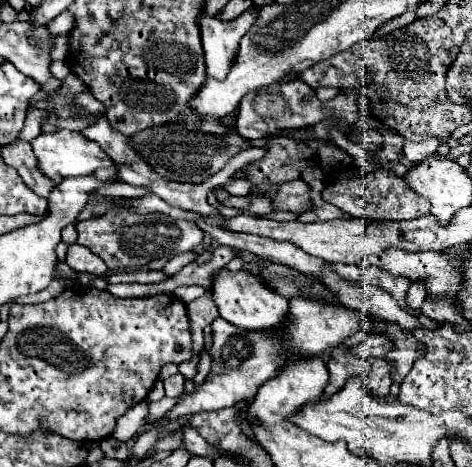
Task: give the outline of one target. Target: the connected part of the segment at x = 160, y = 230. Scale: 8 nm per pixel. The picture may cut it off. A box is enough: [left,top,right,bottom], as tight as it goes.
[78,211,202,271]

